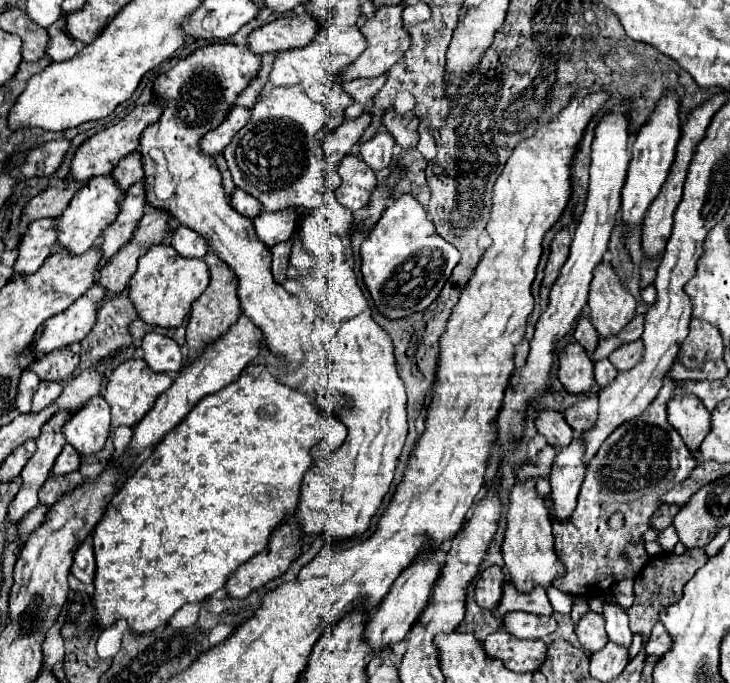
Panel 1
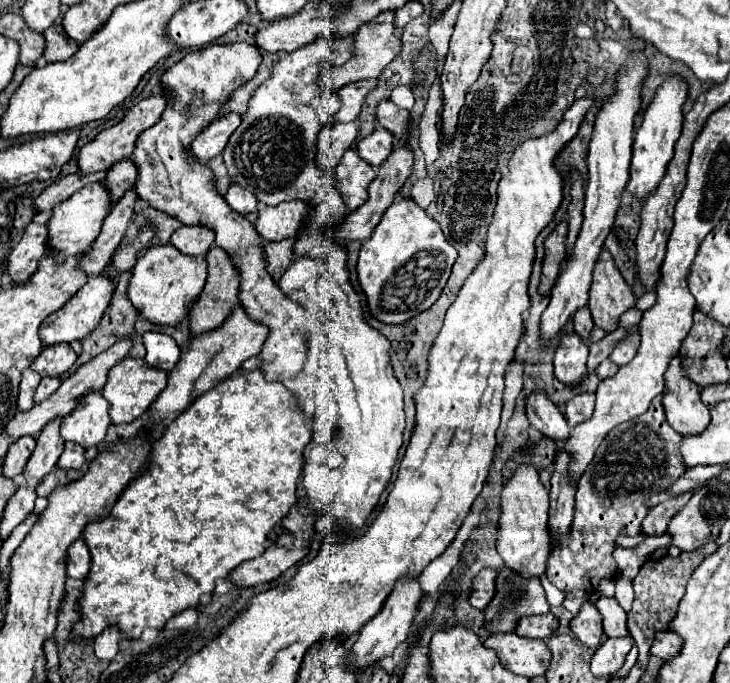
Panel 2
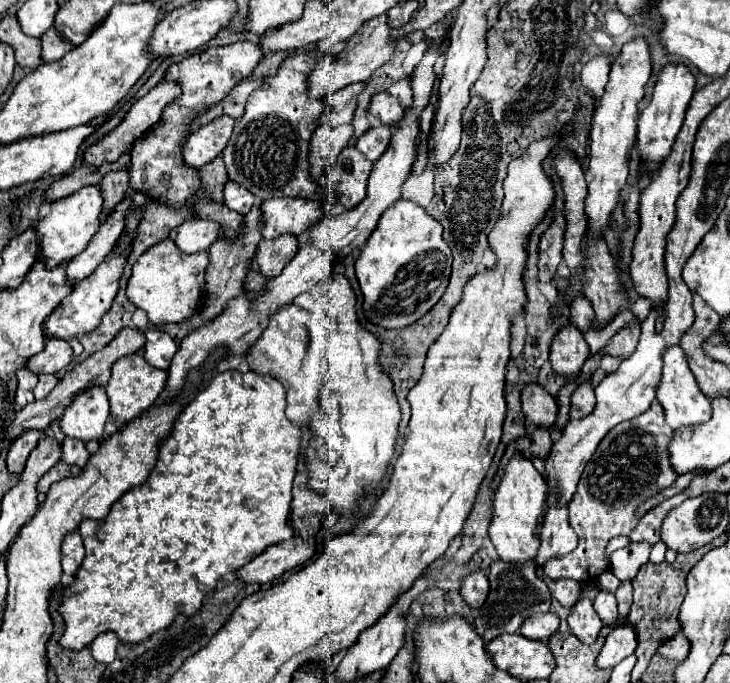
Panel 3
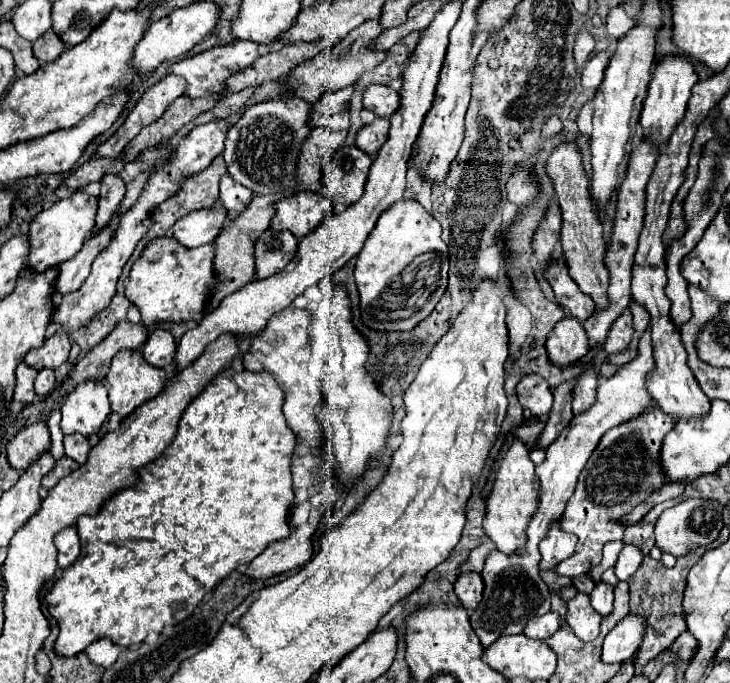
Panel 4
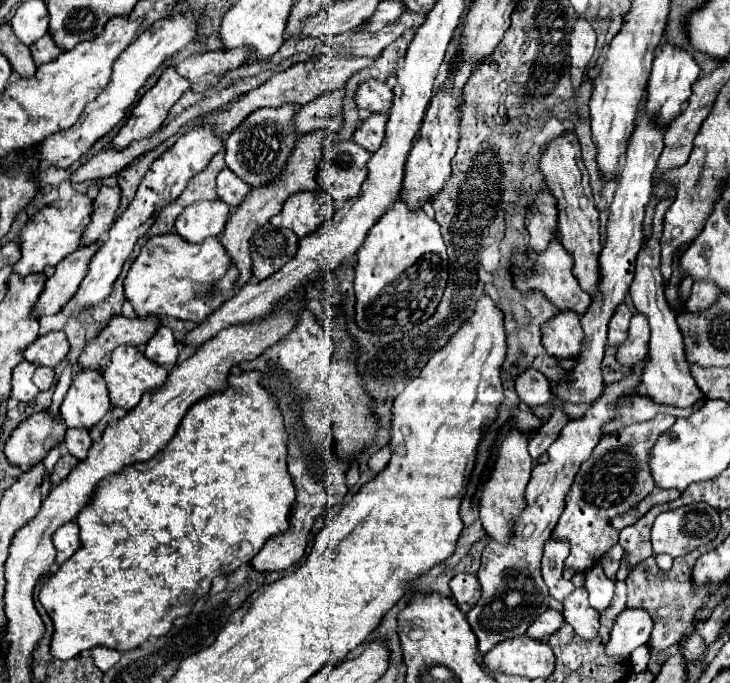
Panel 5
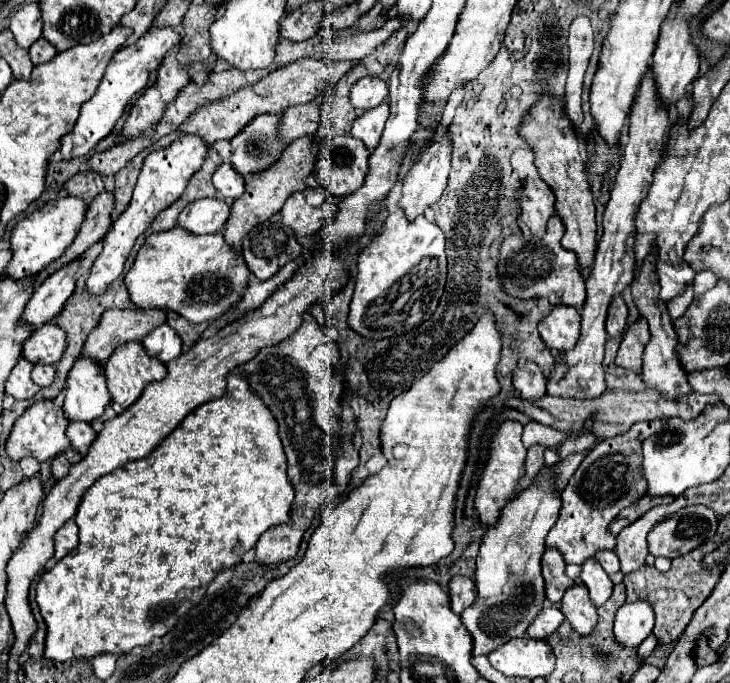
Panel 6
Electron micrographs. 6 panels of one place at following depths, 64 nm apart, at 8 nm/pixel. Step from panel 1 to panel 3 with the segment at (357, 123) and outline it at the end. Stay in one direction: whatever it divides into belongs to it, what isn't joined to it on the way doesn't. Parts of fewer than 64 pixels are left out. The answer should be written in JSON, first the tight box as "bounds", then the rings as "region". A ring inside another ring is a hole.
{"bounds":[310,124,352,180],"region":[[[320,124],[316,132],[310,138],[310,176],[312,180],[320,180],[324,170],[334,164],[336,156],[346,148],[348,140],[352,138],[352,126],[340,126],[340,128],[328,128],[326,124]]]}

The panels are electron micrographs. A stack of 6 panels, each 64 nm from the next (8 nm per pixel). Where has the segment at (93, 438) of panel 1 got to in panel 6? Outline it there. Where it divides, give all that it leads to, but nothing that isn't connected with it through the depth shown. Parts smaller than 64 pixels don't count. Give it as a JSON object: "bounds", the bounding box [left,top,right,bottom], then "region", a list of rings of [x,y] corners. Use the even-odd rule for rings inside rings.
{"bounds":[64,356,110,422],"region":[[[78,356],[68,372],[64,390],[64,414],[72,420],[92,422],[110,404],[104,368],[88,356]]]}

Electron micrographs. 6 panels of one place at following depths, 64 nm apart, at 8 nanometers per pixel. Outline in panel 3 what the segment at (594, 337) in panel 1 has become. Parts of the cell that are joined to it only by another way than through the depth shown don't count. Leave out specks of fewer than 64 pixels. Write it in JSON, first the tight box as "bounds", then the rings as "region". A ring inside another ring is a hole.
{"bounds":[568,296,594,332],"region":[[[576,296],[568,302],[568,308],[572,310],[570,312],[570,320],[582,330],[586,332],[594,320],[594,308],[592,308],[592,302],[584,296]]]}

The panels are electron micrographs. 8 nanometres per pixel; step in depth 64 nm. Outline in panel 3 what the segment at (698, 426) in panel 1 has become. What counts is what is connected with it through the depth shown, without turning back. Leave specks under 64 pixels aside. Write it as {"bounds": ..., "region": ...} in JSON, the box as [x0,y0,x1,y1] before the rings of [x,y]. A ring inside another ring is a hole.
{"bounds":[656,346,712,428],"region":[[[670,346],[666,348],[666,352],[662,354],[664,366],[662,366],[662,376],[660,382],[656,386],[656,400],[662,404],[664,414],[666,414],[666,422],[672,428],[682,428],[682,426],[696,426],[696,424],[704,424],[704,420],[708,420],[708,416],[712,414],[710,408],[710,400],[700,392],[696,378],[692,376],[684,350],[680,350],[678,346]]]}

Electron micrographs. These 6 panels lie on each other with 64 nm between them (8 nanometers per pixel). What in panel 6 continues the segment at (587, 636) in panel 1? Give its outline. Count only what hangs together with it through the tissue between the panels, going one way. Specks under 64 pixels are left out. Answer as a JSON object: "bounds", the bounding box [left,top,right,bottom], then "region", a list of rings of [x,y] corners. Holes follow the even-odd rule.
{"bounds":[560,584,598,634],"region":[[[574,584],[572,588],[568,588],[560,610],[566,616],[566,620],[572,624],[572,628],[580,634],[588,634],[596,626],[598,620],[596,606],[592,604],[588,596],[588,588],[584,584]]]}

